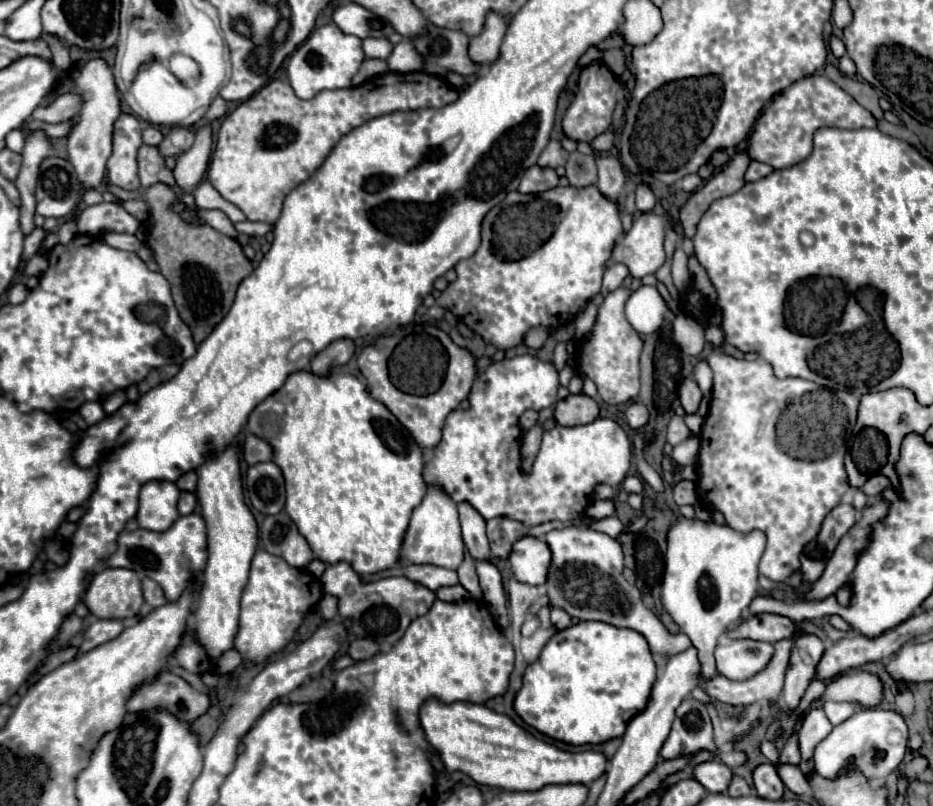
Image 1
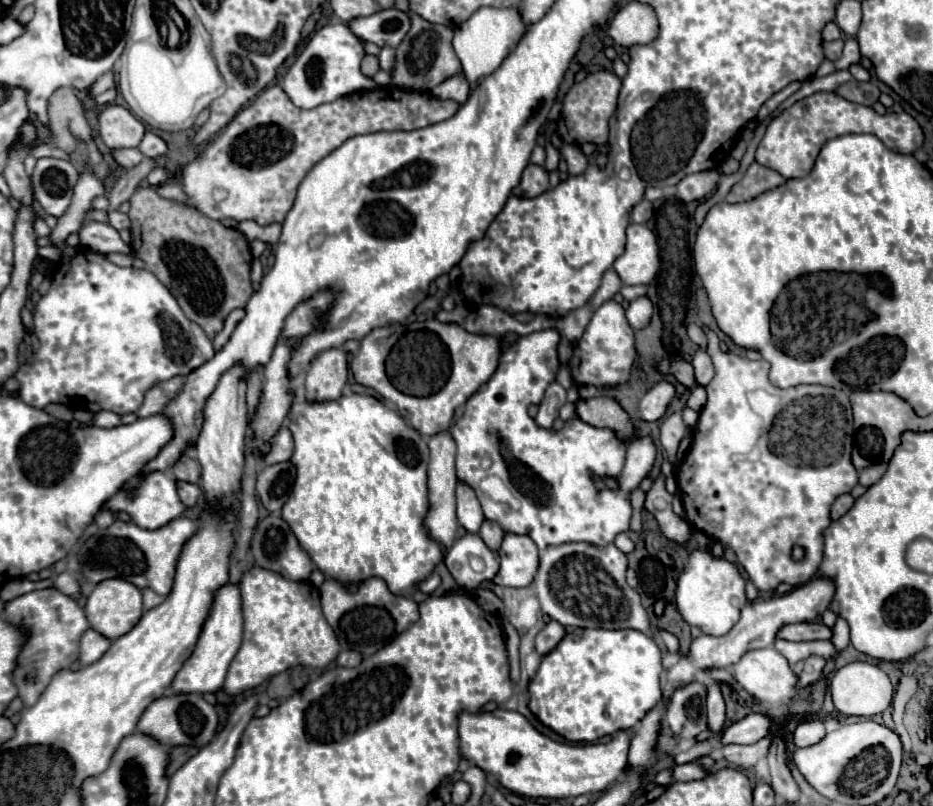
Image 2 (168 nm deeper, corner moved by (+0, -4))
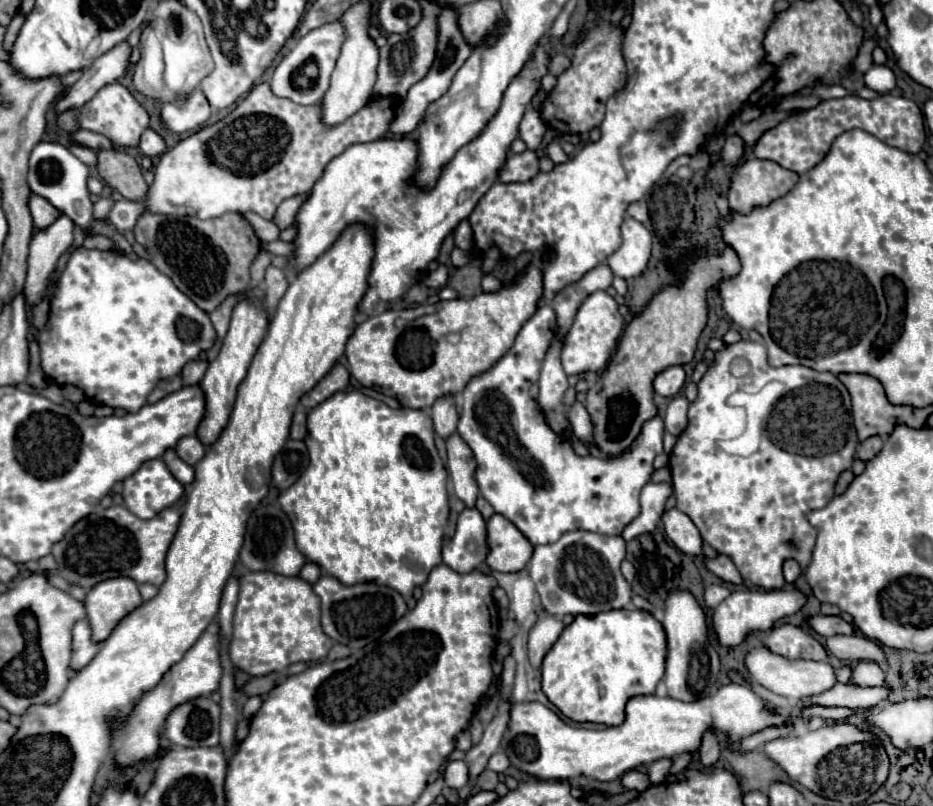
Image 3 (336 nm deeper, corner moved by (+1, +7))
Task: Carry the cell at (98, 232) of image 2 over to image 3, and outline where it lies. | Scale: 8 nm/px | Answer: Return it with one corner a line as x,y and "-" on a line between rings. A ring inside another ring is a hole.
40,142
30,154
30,170
28,170
28,186
36,196
46,198
54,208
58,208
62,214
66,214
74,224
78,224
82,230
90,230
92,234
104,234
112,238
118,244
118,250
124,254
132,252
132,244
118,236
112,226
106,226
102,220
94,222
92,220
92,202
90,202
90,192
86,186
88,180
88,166
80,162
68,148
56,144
56,142

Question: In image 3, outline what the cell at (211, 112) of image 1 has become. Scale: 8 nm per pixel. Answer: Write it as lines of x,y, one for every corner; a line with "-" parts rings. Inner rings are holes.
200,88
190,92
190,96
182,106
174,106
172,102
164,102
160,106
160,118
164,126
174,134
196,130
210,118
210,114
212,108

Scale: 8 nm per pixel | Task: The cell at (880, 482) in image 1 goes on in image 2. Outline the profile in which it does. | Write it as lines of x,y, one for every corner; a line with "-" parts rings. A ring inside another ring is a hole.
877,463
875,467
861,469
861,471
859,471
859,485
863,485
863,487
871,487
871,485
875,485
875,483
883,477
885,469
887,469
885,463

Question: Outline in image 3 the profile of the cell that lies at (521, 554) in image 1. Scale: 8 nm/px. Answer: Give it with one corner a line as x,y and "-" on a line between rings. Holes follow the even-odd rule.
492,514
486,520
486,542
488,556
486,564
498,572
520,572
530,562
534,546
500,514

